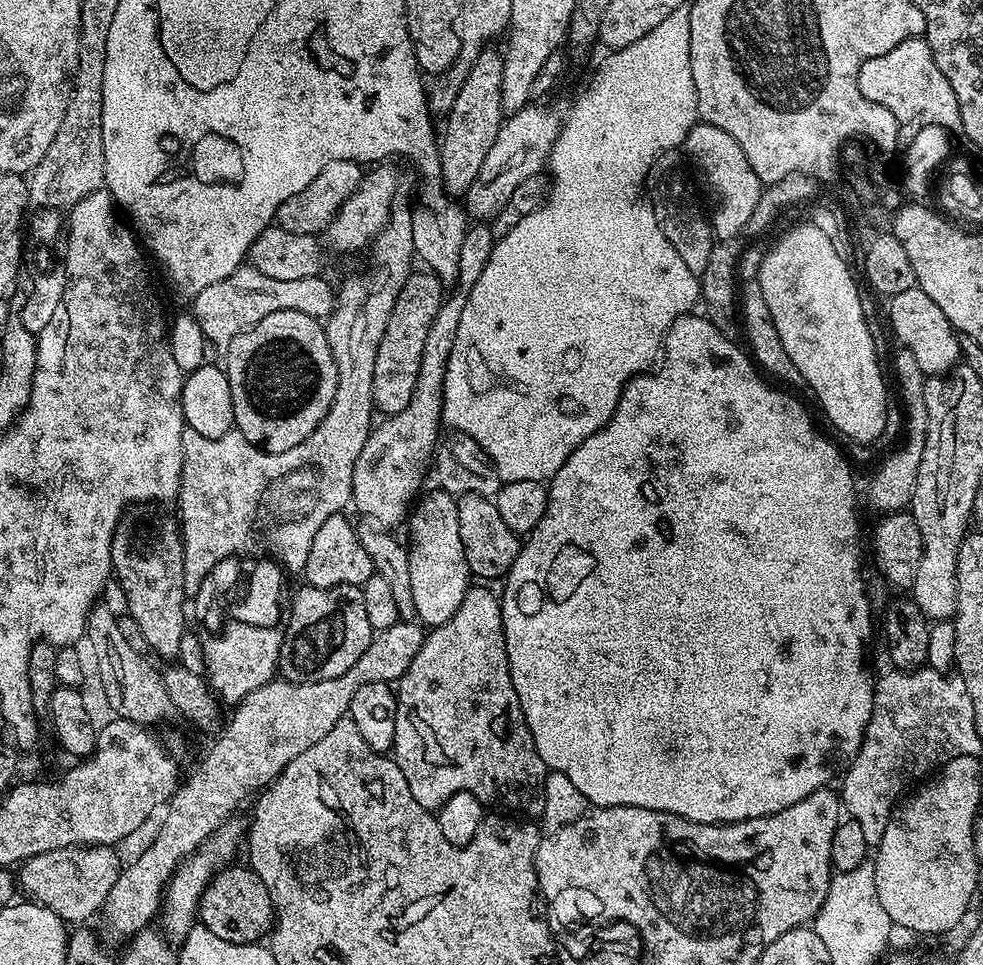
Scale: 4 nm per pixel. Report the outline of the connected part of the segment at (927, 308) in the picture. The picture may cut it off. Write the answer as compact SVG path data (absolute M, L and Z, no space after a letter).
M914 287L894 294L888 301L888 320L892 323L892 332L901 341L903 347L914 354L918 366L925 377L942 376L952 371L961 359L960 336L951 322L942 314L935 296L927 296L921 288Z

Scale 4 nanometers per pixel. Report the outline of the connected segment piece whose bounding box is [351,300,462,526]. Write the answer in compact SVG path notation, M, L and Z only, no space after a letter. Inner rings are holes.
M456 300L450 301L452 304L441 304L430 326L430 334L426 334L426 346L422 346L422 362L416 375L416 385L406 410L381 419L381 424L377 423L371 429L354 462L351 503L354 508L356 504L362 515L372 519L369 521L380 526L405 523L417 499L416 491L424 480L424 471L427 468L429 471L430 461L438 448L436 435L442 429L444 375L448 355L454 346L454 334L462 319L460 304L456 304Z

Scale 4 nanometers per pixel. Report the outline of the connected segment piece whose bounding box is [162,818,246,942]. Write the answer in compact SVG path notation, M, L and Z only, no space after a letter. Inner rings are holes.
M229 818L220 828L210 834L206 843L201 844L191 856L187 856L177 866L162 899L162 918L164 914L164 928L168 931L166 936L169 941L182 942L188 937L188 931L197 927L200 895L204 893L206 886L212 881L212 877L216 875L217 871L233 859L231 856L235 854L239 844L241 847L245 836L245 825L240 825L236 818Z

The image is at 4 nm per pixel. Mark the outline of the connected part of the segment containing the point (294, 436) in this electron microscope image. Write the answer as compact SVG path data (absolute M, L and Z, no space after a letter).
M279 310L274 314L266 314L262 322L247 328L234 338L234 342L230 342L226 359L235 431L242 433L254 447L261 448L263 452L285 452L310 438L334 402L336 368L327 344L325 325L310 314L298 310Z

